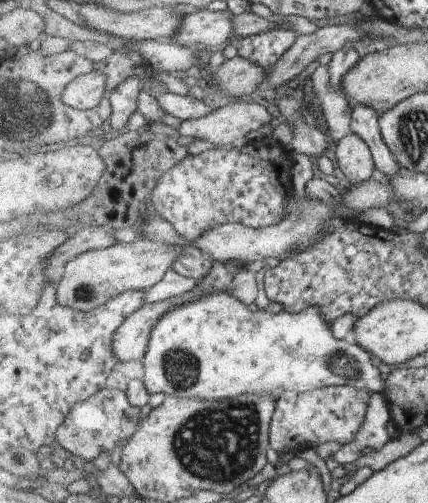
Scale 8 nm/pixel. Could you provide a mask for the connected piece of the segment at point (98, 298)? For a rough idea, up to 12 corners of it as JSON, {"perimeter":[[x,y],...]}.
{"perimeter":[[137,238],[69,261],[61,306],[147,290],[181,249]]}

